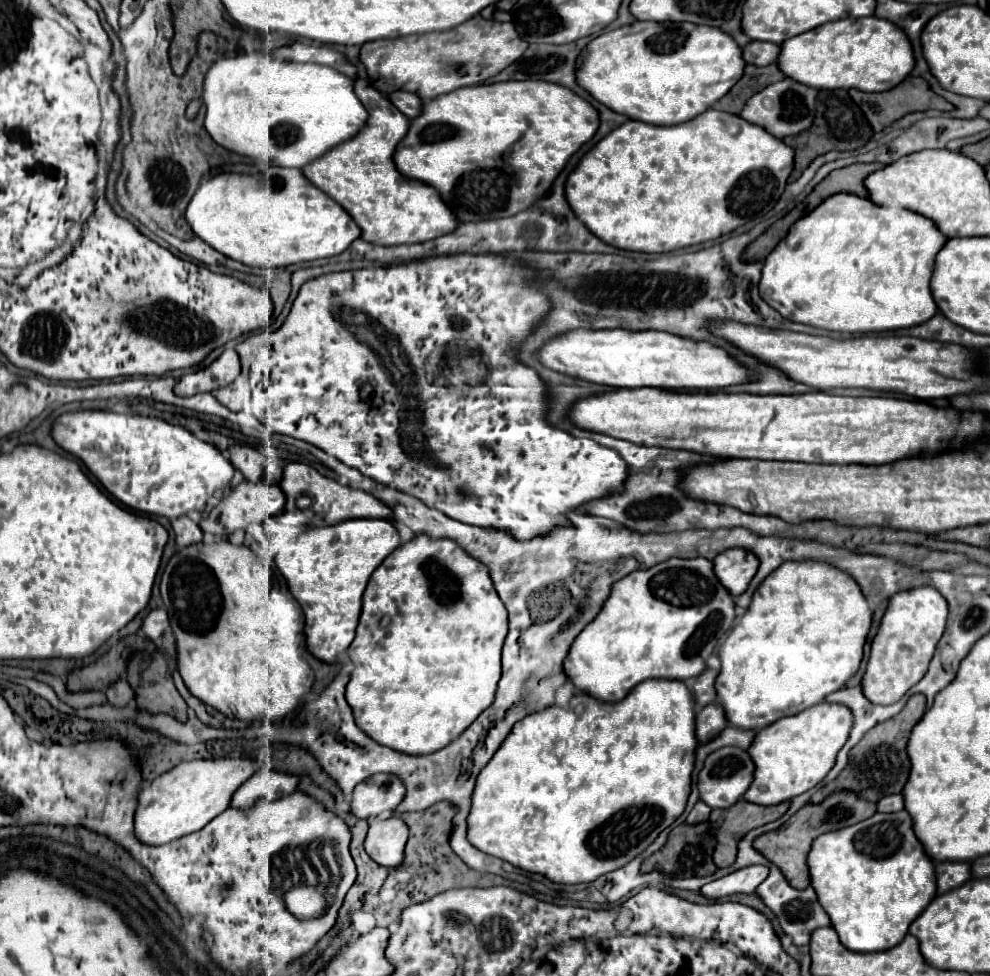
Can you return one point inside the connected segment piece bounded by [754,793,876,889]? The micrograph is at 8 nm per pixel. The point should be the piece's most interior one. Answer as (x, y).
(787, 847)

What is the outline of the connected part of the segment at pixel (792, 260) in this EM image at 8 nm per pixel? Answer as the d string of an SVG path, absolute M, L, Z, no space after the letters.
M836 193L796 221L788 235L766 257L760 297L784 319L828 331L868 333L914 327L928 321L932 313L938 311L930 295L930 275L934 257L944 243L946 237L936 225L918 213L902 207L880 207L850 193Z

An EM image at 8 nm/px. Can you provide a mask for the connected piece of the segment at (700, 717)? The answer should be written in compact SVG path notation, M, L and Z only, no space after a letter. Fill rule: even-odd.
M712 703L712 705L706 705L704 709L700 709L696 713L696 739L698 739L698 745L704 745L710 739L714 739L724 727L726 727L726 721L724 721L724 713L722 713L718 703Z

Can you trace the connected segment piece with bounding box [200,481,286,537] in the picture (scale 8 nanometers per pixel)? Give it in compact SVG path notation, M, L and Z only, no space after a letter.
M244 481L236 487L232 487L232 495L226 497L218 507L214 507L210 511L210 515L200 523L200 527L204 533L212 533L216 537L220 537L220 525L224 525L224 529L228 533L234 533L238 529L246 531L250 525L262 525L266 521L266 517L270 517L270 515L284 513L284 505L286 505L286 501L284 501L284 493L280 487L270 485L270 483Z

